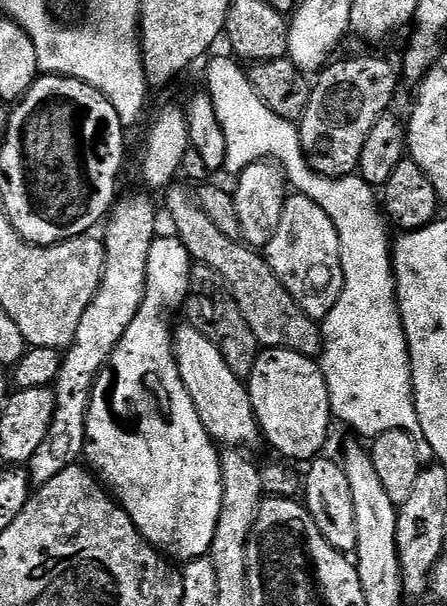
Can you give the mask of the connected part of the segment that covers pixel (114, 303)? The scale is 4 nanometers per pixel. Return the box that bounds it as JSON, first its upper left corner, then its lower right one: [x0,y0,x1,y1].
[29,199,157,485]

